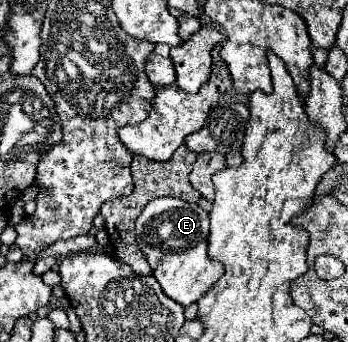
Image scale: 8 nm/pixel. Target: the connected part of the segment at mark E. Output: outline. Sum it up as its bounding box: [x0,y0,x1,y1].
[136,198,224,306]

